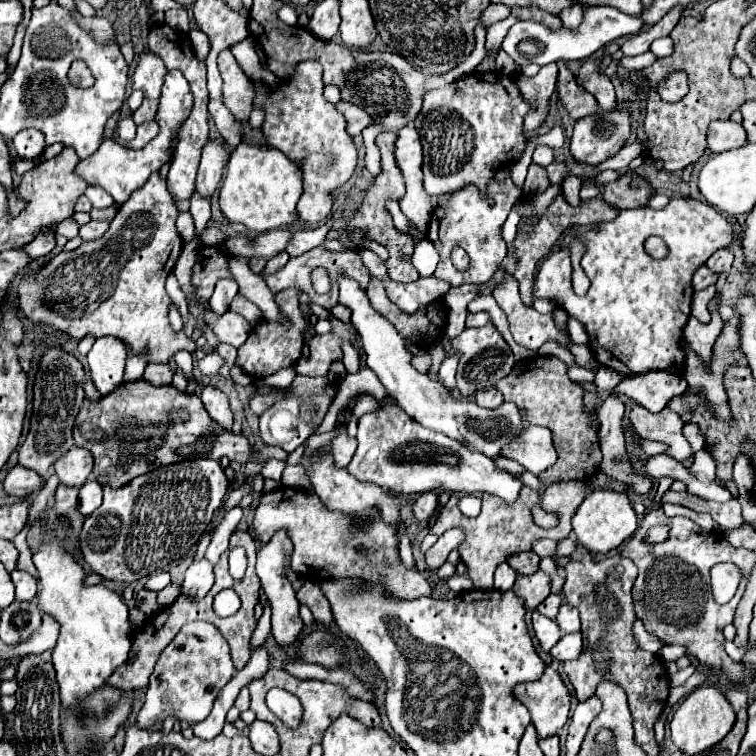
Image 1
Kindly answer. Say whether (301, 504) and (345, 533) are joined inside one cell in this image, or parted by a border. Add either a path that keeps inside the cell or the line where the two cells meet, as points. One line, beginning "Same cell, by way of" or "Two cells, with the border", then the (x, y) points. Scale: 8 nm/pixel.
Same cell, by way of (320, 524)

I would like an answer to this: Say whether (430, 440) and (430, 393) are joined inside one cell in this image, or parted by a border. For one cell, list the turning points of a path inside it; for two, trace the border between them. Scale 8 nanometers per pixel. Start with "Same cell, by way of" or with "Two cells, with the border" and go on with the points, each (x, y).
Two cells, with the border (394, 403), (398, 404), (422, 427), (446, 434), (448, 437), (459, 441), (459, 444), (465, 444), (470, 449), (483, 453), (486, 457), (494, 460)

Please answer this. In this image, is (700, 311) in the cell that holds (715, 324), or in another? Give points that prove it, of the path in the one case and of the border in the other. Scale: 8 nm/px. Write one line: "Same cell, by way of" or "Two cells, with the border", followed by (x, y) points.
Two cells, with the border (691, 316), (703, 324), (709, 323), (711, 314), (708, 305), (712, 299), (716, 298)

